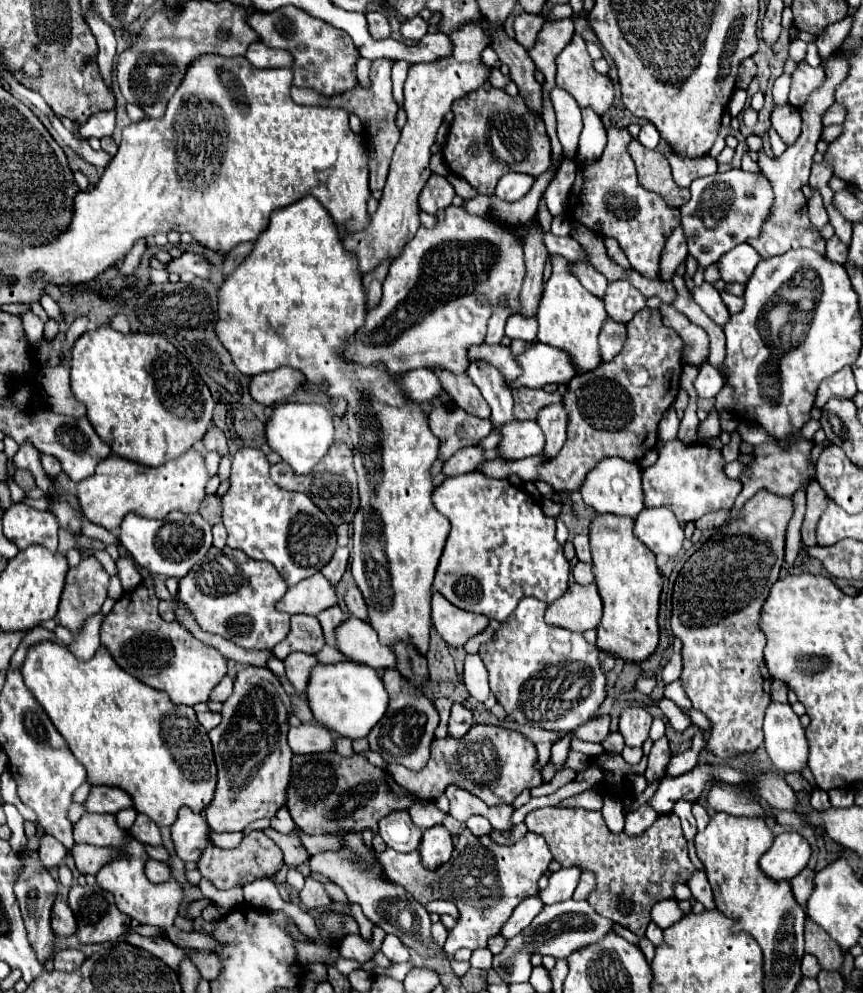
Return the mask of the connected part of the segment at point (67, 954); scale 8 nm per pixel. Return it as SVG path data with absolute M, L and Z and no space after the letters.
M65 949L65 951L59 951L55 957L53 957L53 963L55 963L55 969L57 971L65 971L65 973L71 973L71 971L77 971L85 961L85 955L83 951L77 951L77 949Z

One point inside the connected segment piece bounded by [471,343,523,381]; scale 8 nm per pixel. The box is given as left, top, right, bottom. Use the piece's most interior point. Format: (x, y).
(502, 357)

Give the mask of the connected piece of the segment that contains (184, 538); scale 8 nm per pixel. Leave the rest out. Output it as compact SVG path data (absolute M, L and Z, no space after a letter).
M171 511L165 519L147 519L129 513L121 523L119 541L143 569L155 575L181 579L207 555L211 547L211 525L199 513L185 515L181 511Z

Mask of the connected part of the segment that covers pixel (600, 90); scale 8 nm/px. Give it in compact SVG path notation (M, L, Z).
M575 33L571 43L557 57L557 85L563 87L567 93L571 93L573 99L579 103L579 107L591 107L597 115L603 115L613 105L615 99L615 87L611 77L595 71L593 61L585 47L585 39L579 33Z

